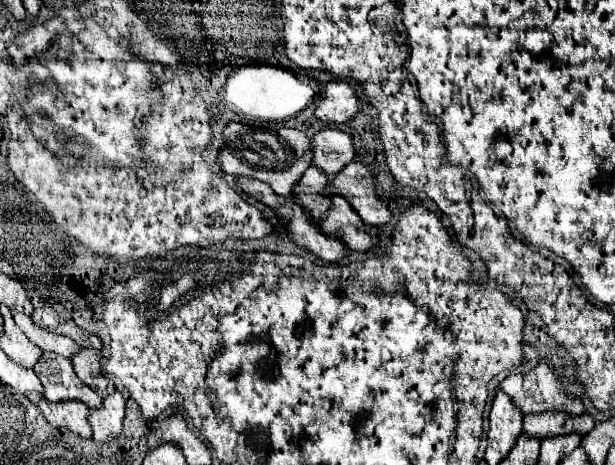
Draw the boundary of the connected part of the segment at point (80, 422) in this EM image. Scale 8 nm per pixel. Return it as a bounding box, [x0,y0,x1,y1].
[29,395,91,439]

